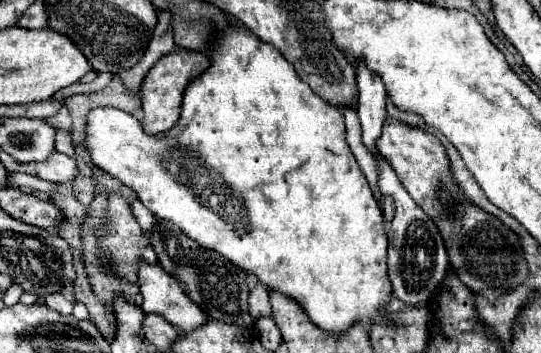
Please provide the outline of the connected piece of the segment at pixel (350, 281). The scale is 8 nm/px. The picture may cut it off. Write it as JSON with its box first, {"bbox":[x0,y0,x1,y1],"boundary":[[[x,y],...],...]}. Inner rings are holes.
{"bbox":[86,24,396,334],"boundary":[[[238,24],[238,34],[230,34],[230,38],[222,42],[222,50],[218,50],[218,54],[208,54],[208,56],[212,60],[212,66],[194,82],[190,82],[184,94],[180,122],[166,134],[160,134],[160,136],[146,134],[138,118],[116,108],[92,110],[88,114],[88,128],[86,128],[86,150],[90,152],[92,162],[98,168],[102,168],[106,174],[110,174],[112,178],[118,178],[122,184],[130,186],[138,194],[138,200],[154,216],[174,222],[182,232],[186,232],[188,238],[196,240],[200,246],[206,246],[208,250],[214,250],[222,254],[224,258],[230,258],[230,262],[234,262],[246,274],[254,274],[262,282],[262,286],[266,286],[268,290],[276,290],[296,300],[302,306],[302,310],[308,314],[312,324],[318,326],[320,330],[328,334],[344,334],[356,322],[396,328],[394,322],[390,320],[390,314],[384,312],[384,306],[388,304],[392,296],[392,284],[386,272],[388,240],[386,240],[386,228],[384,228],[384,214],[378,200],[372,194],[372,188],[362,168],[358,166],[350,146],[346,144],[342,110],[338,110],[336,106],[330,106],[318,94],[314,94],[310,86],[298,78],[294,66],[274,46],[260,42],[242,24]]]}

